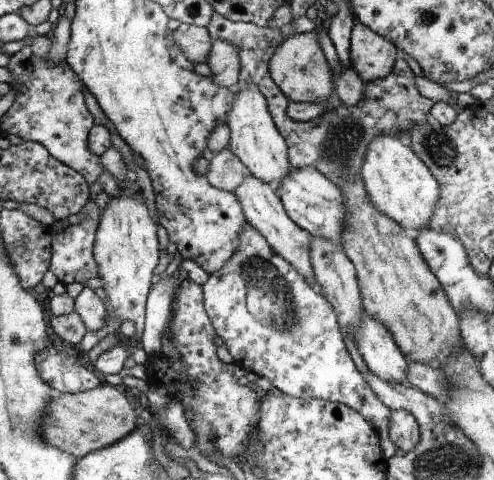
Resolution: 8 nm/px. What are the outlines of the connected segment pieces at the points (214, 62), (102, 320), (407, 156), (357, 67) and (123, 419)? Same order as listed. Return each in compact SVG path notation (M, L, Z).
M222 39L213 40L206 64L212 71L216 86L235 88L239 82L241 66L239 46L232 46Z
M87 287L75 299L75 312L82 318L88 331L96 332L109 322L107 308L102 300Z
M380 134L367 149L367 157L360 171L372 204L392 220L396 220L412 238L429 227L432 214L440 199L439 182L430 168L416 155L405 138Z
M356 22L350 36L352 67L366 84L388 77L395 68L398 48L363 23Z
M107 383L96 389L76 394L62 394L52 400L48 418L48 442L84 459L88 454L114 446L130 436L137 428L138 412L125 396L124 389Z

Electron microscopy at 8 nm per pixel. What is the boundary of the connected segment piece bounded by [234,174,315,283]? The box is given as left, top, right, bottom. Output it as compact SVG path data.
M248 174L242 184L234 190L234 194L239 198L247 222L250 222L268 240L276 254L286 258L287 262L290 262L304 276L304 279L311 283L315 278L310 256L311 235L296 224L287 214L287 210L284 210L277 189L264 180Z

